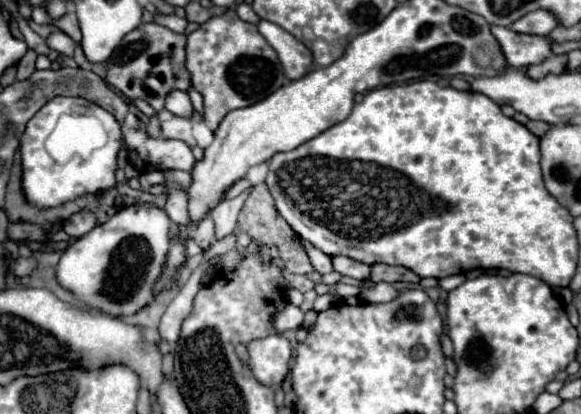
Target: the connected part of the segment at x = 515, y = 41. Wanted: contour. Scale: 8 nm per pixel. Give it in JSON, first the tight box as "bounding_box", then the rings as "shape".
{"bounding_box":[491,27,553,69],"shape":[[[491,27],[491,33],[501,43],[501,49],[507,57],[507,63],[515,69],[525,69],[529,65],[539,65],[545,59],[553,57],[553,39],[541,35],[521,35],[509,27]]]}

